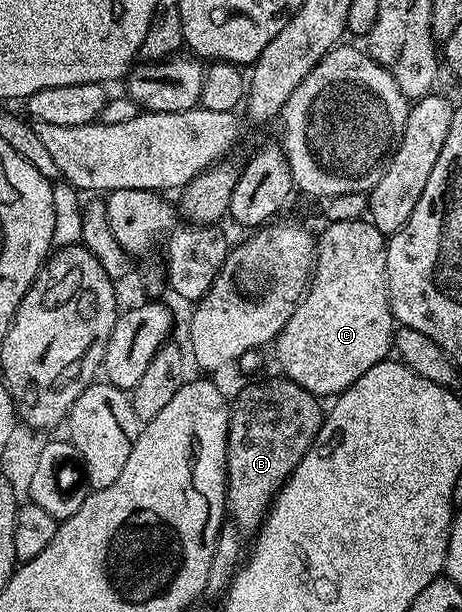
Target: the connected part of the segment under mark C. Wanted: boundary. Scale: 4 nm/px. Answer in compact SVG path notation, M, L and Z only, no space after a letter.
M367 218L328 223L316 241L316 269L304 298L294 309L290 321L274 340L276 359L283 374L302 389L317 397L341 395L366 369L389 358L394 347L394 320L388 300L388 270L386 237Z

